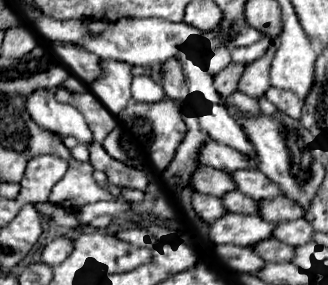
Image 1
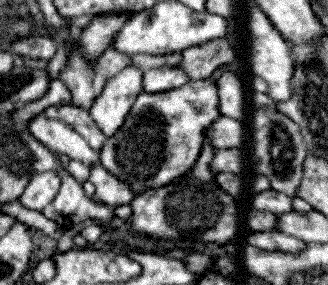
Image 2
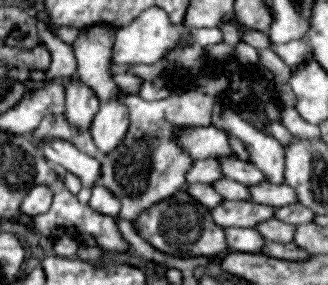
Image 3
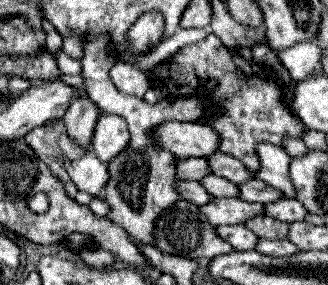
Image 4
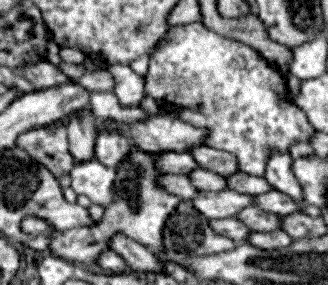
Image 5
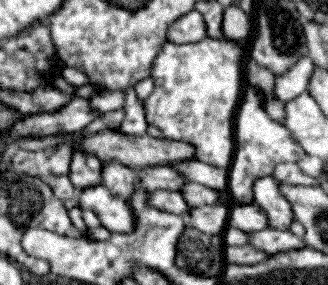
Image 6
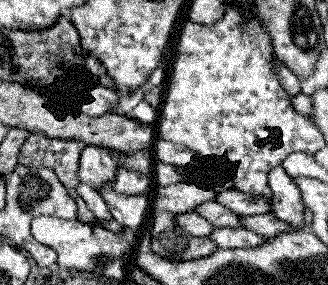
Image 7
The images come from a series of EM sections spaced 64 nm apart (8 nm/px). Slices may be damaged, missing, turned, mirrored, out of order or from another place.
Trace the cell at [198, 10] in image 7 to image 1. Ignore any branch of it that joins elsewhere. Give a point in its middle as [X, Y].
[264, 13]

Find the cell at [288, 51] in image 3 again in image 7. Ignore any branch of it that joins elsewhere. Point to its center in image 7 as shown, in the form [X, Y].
[327, 60]

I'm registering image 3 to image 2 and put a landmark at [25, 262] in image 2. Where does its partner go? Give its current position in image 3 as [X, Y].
[20, 266]

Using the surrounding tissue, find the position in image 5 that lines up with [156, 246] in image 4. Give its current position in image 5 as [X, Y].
[158, 244]

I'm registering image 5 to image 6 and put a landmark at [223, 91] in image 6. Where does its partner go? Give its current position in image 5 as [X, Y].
[212, 72]

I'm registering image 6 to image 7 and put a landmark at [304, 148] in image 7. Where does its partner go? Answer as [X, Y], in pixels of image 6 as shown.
[293, 160]

